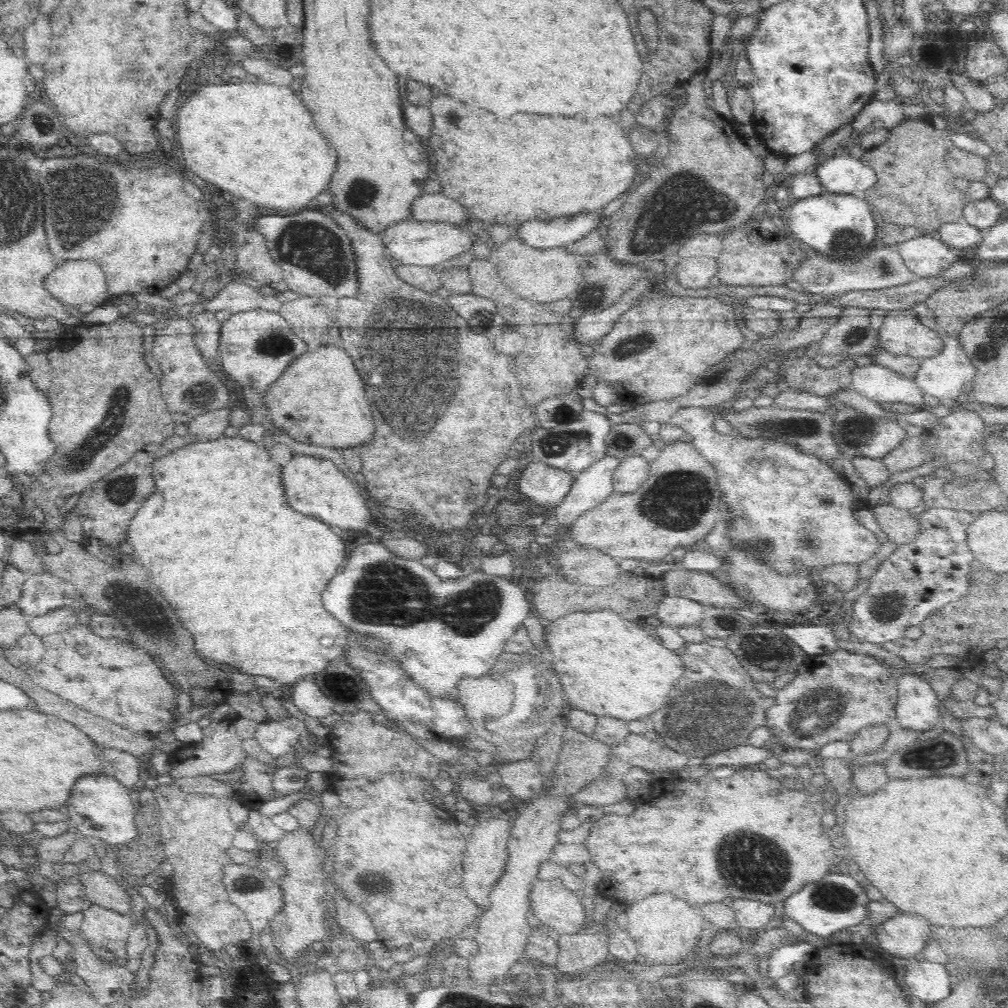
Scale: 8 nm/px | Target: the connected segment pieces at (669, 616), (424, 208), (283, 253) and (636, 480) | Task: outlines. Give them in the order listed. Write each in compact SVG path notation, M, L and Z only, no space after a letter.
M665 596L658 603L657 610L658 618L675 628L696 624L706 616L702 604L681 596Z
M442 193L424 194L411 204L411 218L418 221L465 224L468 208L457 201L444 197Z
M304 208L298 214L264 216L260 220L255 220L253 230L265 238L268 254L282 269L283 280L290 290L296 291L301 296L322 295L332 298L353 297L358 294L359 282L351 240L346 231L330 216L328 217L327 210Z
M642 455L629 456L620 462L613 478L613 490L619 493L634 492L650 476L650 464Z

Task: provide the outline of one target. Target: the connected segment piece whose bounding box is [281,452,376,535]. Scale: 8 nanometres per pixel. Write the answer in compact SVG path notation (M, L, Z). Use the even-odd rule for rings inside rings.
M294 452L290 462L282 466L281 481L285 496L294 510L320 519L345 535L348 535L348 530L366 528L374 520L374 514L370 514L376 512L370 506L372 500L363 495L350 477L340 472L331 460Z

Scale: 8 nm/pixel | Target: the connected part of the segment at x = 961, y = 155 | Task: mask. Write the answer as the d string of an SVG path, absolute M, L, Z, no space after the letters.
M956 146L947 148L944 160L953 174L968 180L982 181L989 169L987 158Z

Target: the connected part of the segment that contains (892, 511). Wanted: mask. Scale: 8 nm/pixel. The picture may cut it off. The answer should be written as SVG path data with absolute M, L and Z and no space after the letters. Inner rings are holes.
M887 503L870 507L870 511L890 543L900 546L916 539L919 529L917 515L913 517L908 509L900 510Z

